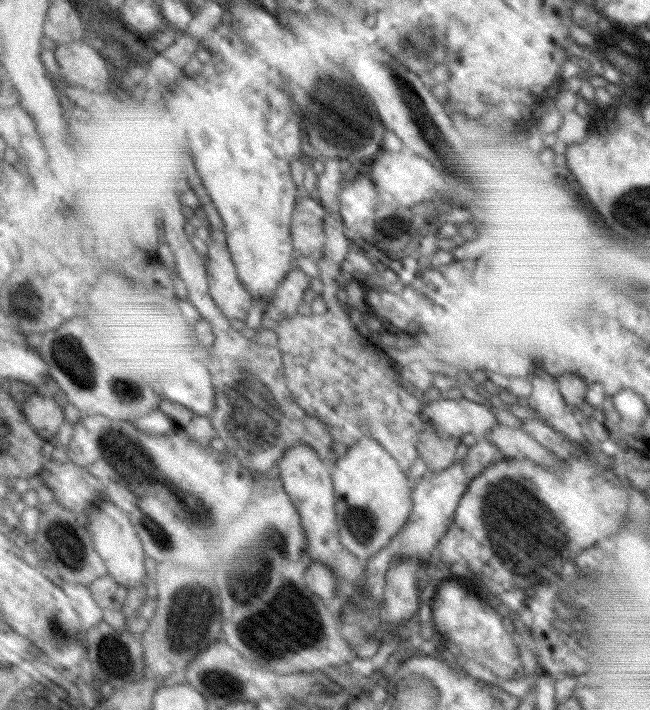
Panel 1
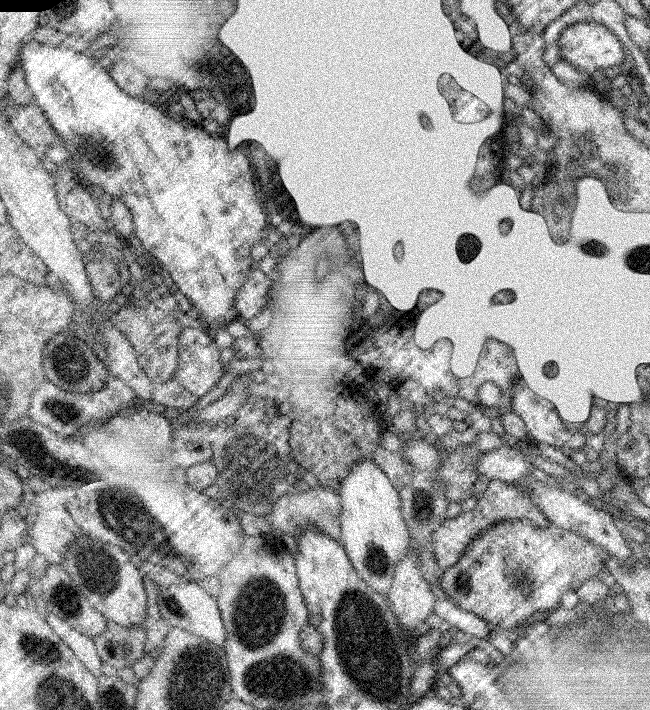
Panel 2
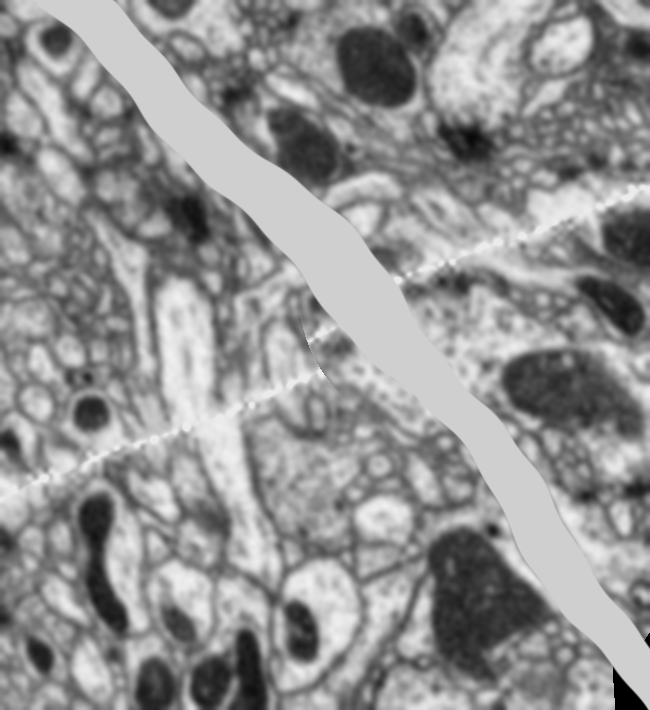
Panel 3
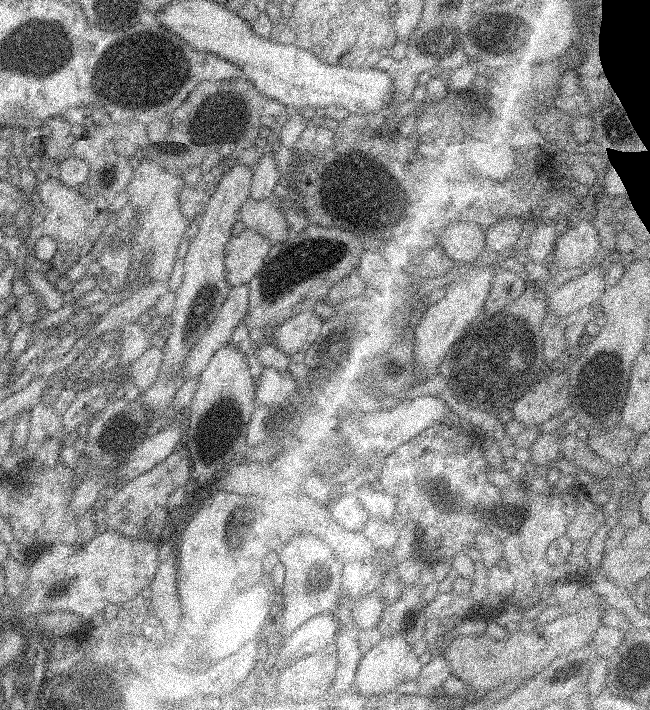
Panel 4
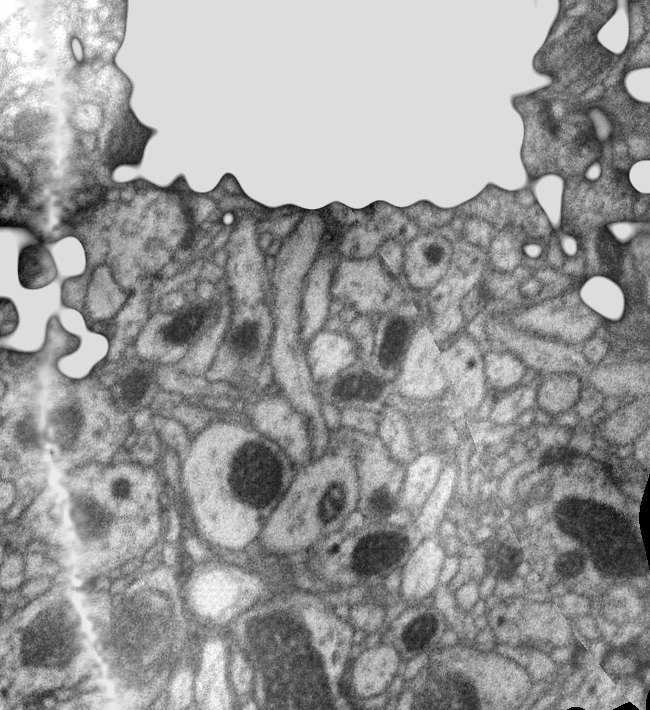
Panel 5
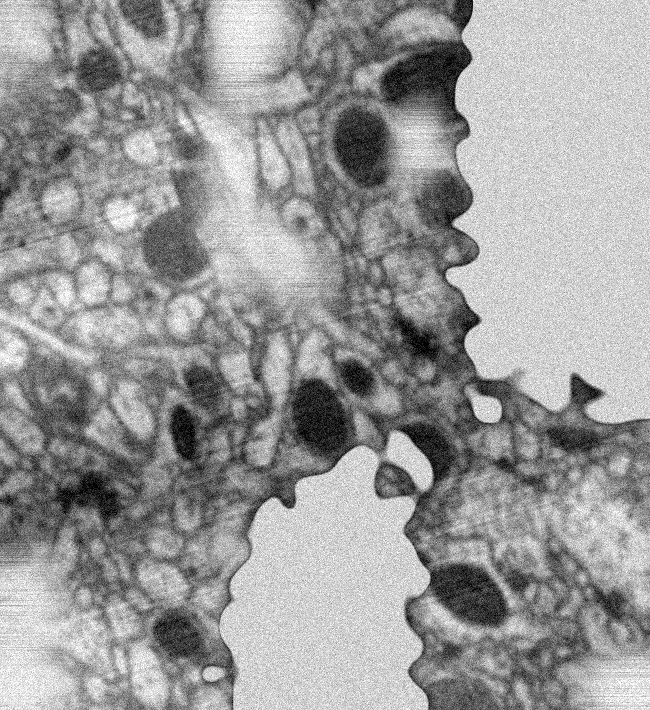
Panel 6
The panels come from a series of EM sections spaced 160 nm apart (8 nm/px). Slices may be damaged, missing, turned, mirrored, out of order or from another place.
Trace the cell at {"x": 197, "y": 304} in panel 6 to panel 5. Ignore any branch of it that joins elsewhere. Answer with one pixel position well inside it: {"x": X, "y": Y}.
{"x": 424, "y": 258}

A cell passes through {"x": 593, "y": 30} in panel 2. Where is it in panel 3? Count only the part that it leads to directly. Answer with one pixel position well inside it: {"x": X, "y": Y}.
{"x": 565, "y": 46}

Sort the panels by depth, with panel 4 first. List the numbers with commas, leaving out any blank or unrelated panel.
4, 6, 5, 3, 1, 2

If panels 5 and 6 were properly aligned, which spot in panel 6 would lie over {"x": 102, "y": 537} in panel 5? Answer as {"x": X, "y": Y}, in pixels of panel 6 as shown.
{"x": 436, "y": 607}

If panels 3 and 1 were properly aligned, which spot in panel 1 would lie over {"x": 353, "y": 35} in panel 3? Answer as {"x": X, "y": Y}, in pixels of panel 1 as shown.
{"x": 373, "y": 11}

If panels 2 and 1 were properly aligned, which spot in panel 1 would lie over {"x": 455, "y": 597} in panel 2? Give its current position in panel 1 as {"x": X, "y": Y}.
{"x": 446, "y": 550}

